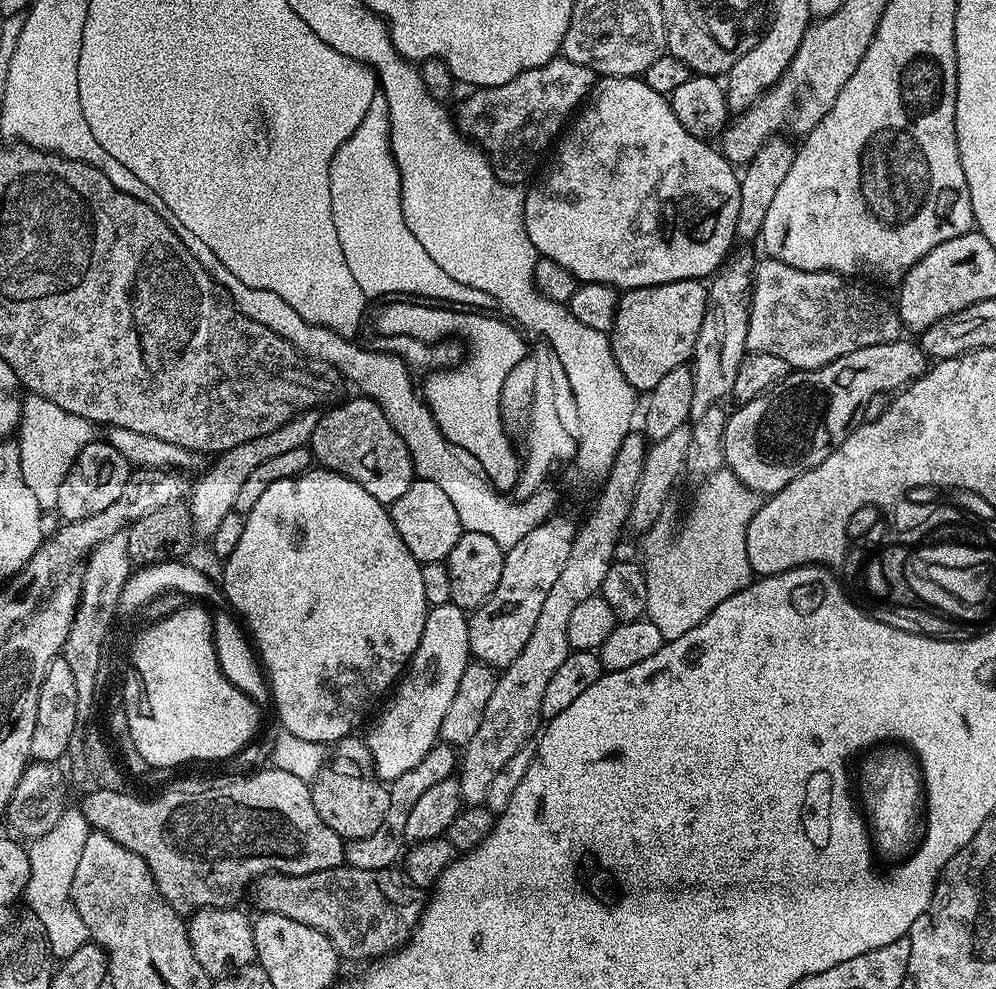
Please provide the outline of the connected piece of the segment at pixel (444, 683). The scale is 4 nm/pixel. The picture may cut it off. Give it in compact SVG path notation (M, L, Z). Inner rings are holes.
M451 602L429 607L416 652L391 693L392 701L379 709L380 717L368 732L366 746L372 755L372 765L385 782L394 781L406 774L406 770L418 766L440 740L442 718L446 718L446 710L450 710L458 682L462 682L462 674L470 662L468 620L464 616L467 616L465 609Z

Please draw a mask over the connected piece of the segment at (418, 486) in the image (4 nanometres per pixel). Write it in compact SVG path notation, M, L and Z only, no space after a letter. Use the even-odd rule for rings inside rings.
M435 478L413 479L410 490L391 504L390 511L402 542L406 542L410 554L421 564L447 561L450 550L454 550L458 538L466 531L460 524L458 510L454 510L454 502L450 502Z

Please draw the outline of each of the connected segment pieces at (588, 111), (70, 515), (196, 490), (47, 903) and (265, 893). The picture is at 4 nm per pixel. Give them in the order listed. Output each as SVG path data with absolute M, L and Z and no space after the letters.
M605 76L597 79L571 124L572 133L565 138L564 145L556 156L556 165L553 166L552 173L545 178L544 184L538 185L532 193L524 196L524 229L528 231L530 242L537 253L565 268L577 281L607 284L617 290L651 288L654 284L669 284L675 280L694 280L708 275L711 277L721 267L719 264L723 262L724 255L731 250L732 240L737 239L740 176L728 157L717 149L716 153L708 145L711 143L705 142L701 137L689 134L682 122L678 122L669 97L663 92L650 90L646 81L635 76Z
M93 439L92 443L87 444L80 451L78 458L70 466L62 486L58 486L58 502L55 511L60 512L59 519L67 522L90 518L90 514L102 514L106 506L122 498L122 489L126 487L129 471L128 459L118 454L118 450L114 450L114 446L108 443L107 439Z
M316 410L303 412L290 422L286 422L286 426L278 430L270 430L270 434L262 434L262 438L250 438L250 442L242 442L242 446L234 446L230 450L219 453L213 459L216 461L213 464L211 461L203 469L204 477L197 484L193 483L190 488L190 499L187 501L187 506L188 513L192 516L193 533L197 537L212 537L214 530L218 530L222 518L226 518L226 514L230 514L235 509L236 499L242 490L242 485L246 482L246 477L262 462L275 458L283 452L305 447L311 441L320 417L321 413Z
M65 807L57 825L49 833L29 843L27 849L31 876L23 894L25 905L30 906L31 915L38 918L43 926L53 957L60 960L74 954L90 940L86 924L72 904L72 886L78 861L82 858L83 847L86 846L86 838L92 827L84 816L83 809L72 807Z
M341 866L305 876L288 876L273 870L255 881L250 896L256 899L260 912L294 918L294 922L326 934L345 961L363 962L403 948L417 931L425 905L425 901L420 900L421 889L395 867L358 870Z

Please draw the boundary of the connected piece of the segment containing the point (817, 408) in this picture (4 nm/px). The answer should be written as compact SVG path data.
M901 338L891 340L888 344L854 350L821 368L793 371L784 376L782 382L771 385L752 401L741 403L738 407L740 409L729 415L724 431L724 463L727 471L734 473L745 487L757 494L783 492L790 481L816 468L842 443L861 419L860 411L879 392L888 392L891 388L903 389L912 381L920 379L929 367L929 357L924 355L924 349L919 343L912 341L911 344L907 338Z

